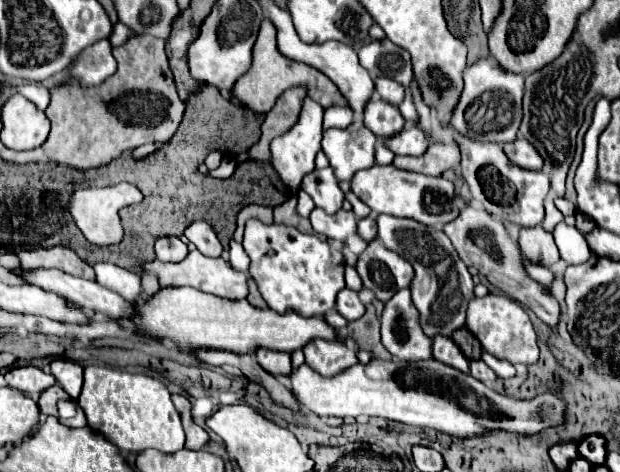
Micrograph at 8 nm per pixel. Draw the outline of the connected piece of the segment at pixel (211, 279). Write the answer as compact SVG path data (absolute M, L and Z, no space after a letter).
M199 250L189 252L189 256L179 264L163 264L163 262L153 260L149 264L145 264L143 270L145 272L149 272L149 270L155 272L161 286L191 286L191 288L197 288L201 292L215 294L215 296L229 298L229 300L239 300L239 298L245 298L249 294L249 290L247 290L249 274L247 272L235 270L231 266L231 262L227 262L223 258L207 258Z

